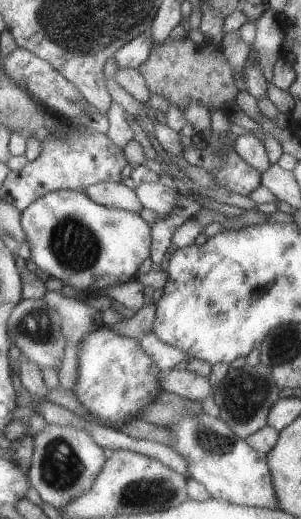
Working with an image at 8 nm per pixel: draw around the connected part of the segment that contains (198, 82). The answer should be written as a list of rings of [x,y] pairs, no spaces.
[[[189,37],[179,40],[170,40],[157,44],[151,40],[151,52],[147,60],[139,66],[139,72],[151,93],[167,99],[171,105],[177,106],[182,113],[189,102],[199,102],[210,112],[226,110],[235,100],[239,90],[235,85],[233,69],[223,54],[223,48],[203,42],[195,44]]]

